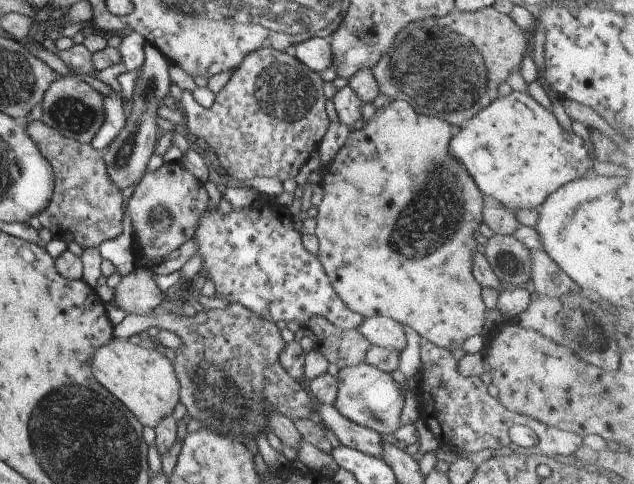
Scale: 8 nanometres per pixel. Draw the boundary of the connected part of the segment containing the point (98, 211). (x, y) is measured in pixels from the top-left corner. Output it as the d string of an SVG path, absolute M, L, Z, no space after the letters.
M39 119L19 122L41 156L49 163L53 175L51 199L47 207L36 216L41 226L48 229L53 238L60 238L66 245L75 242L86 248L97 248L103 241L119 237L123 204L119 189L109 182L101 155L91 145L62 137Z

